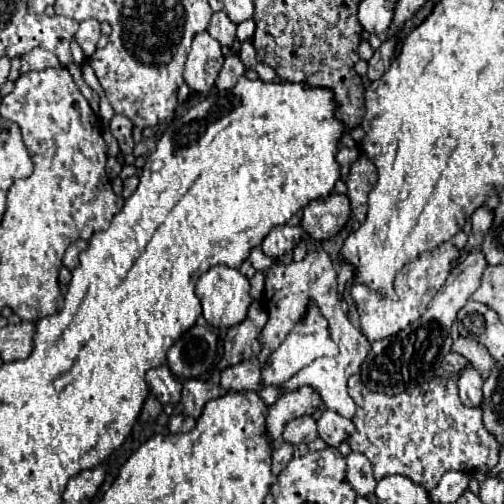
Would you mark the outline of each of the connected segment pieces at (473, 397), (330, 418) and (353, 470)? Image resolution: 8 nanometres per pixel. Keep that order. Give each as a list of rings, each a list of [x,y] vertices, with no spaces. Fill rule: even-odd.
[[[467,364],[457,378],[457,386],[459,386],[459,398],[465,406],[479,406],[481,404],[481,386],[483,386],[483,378],[481,374]]]
[[[325,410],[323,416],[317,420],[317,430],[319,430],[321,440],[325,440],[329,446],[337,448],[343,440],[347,440],[353,434],[355,426],[349,418],[343,418],[337,412]]]
[[[351,452],[347,456],[347,480],[359,496],[367,496],[375,490],[377,482],[373,478],[373,470],[365,454]]]

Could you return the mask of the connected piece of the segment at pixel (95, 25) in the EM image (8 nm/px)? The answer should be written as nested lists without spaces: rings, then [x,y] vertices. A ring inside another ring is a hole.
[[[83,20],[81,26],[79,26],[79,30],[77,30],[77,34],[75,34],[75,40],[83,48],[83,52],[87,56],[91,56],[95,52],[95,46],[97,46],[99,36],[101,36],[99,22],[97,20]]]

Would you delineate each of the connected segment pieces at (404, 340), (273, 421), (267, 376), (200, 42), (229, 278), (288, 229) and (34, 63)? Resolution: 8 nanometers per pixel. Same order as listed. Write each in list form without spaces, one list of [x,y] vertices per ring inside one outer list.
[[[471,250],[471,254],[449,274],[447,282],[435,294],[429,308],[417,322],[409,324],[391,338],[383,338],[371,344],[371,352],[361,364],[361,382],[371,392],[397,396],[409,388],[415,388],[417,384],[429,382],[435,376],[441,360],[451,352],[451,324],[455,322],[457,312],[467,304],[473,290],[477,290],[485,266],[487,262],[481,250]]]
[[[307,386],[297,392],[285,392],[273,406],[269,406],[269,412],[265,416],[267,440],[277,442],[289,420],[303,414],[311,414],[315,408],[321,408],[321,400]]]
[[[309,306],[309,314],[305,314],[305,322],[299,322],[289,334],[289,338],[285,338],[285,342],[271,354],[269,358],[271,364],[263,368],[261,378],[265,384],[281,386],[285,380],[297,374],[297,370],[301,370],[303,366],[309,366],[309,362],[313,362],[319,356],[337,356],[337,344],[331,342],[329,332],[327,332],[327,322],[325,318],[321,318],[317,306]]]
[[[201,32],[193,38],[191,52],[185,62],[185,82],[193,92],[207,94],[223,66],[223,54],[221,46],[215,38],[211,38],[207,32]]]
[[[213,266],[211,270],[207,270],[195,286],[195,294],[201,300],[203,306],[203,318],[215,326],[215,328],[229,328],[235,326],[239,322],[245,320],[247,308],[251,304],[251,296],[249,296],[249,280],[235,268],[227,268],[227,266]]]
[[[289,224],[275,226],[275,228],[265,236],[261,248],[263,248],[263,252],[265,252],[267,256],[279,258],[279,256],[283,256],[285,252],[293,250],[293,248],[299,244],[301,234],[303,234],[301,226],[289,226]]]
[[[35,48],[25,58],[21,58],[21,74],[27,74],[31,70],[45,70],[45,68],[59,68],[59,60],[53,52],[47,52],[43,48]]]

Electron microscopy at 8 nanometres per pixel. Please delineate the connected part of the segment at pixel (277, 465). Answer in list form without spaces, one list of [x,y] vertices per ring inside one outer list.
[[[283,442],[279,448],[275,448],[275,450],[273,450],[271,458],[273,458],[271,472],[277,476],[277,474],[287,466],[287,462],[293,458],[293,446],[291,446],[289,442]]]

